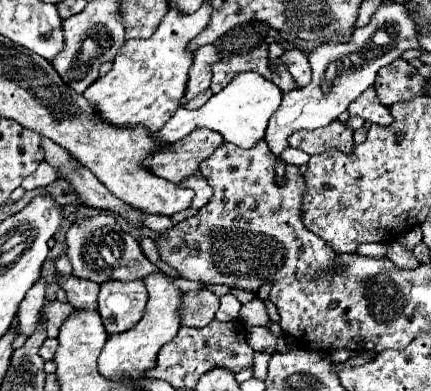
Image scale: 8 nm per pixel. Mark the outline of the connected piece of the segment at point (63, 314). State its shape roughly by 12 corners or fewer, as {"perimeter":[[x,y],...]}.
{"perimeter":[[47,302],[43,316],[47,318],[47,336],[57,338],[61,324],[77,308]]}

